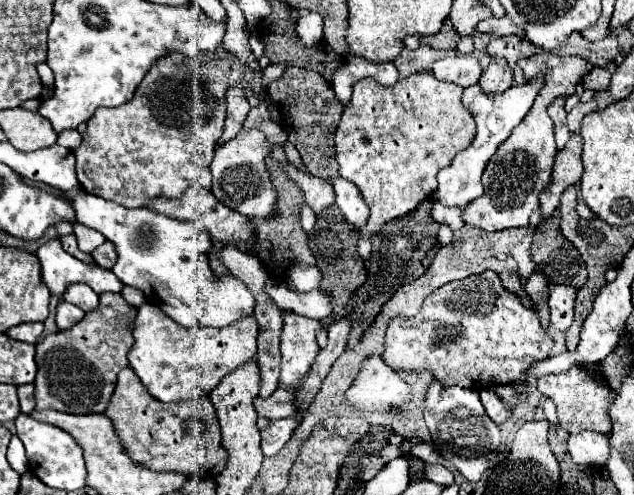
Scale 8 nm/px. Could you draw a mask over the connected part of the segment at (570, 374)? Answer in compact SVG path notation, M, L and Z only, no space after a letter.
M570 367L566 373L550 373L544 377L538 377L538 391L544 397L554 401L558 421L564 431L568 431L568 433L580 433L580 431L608 433L610 431L608 409L610 409L610 403L616 393L602 379L594 377L586 369Z

